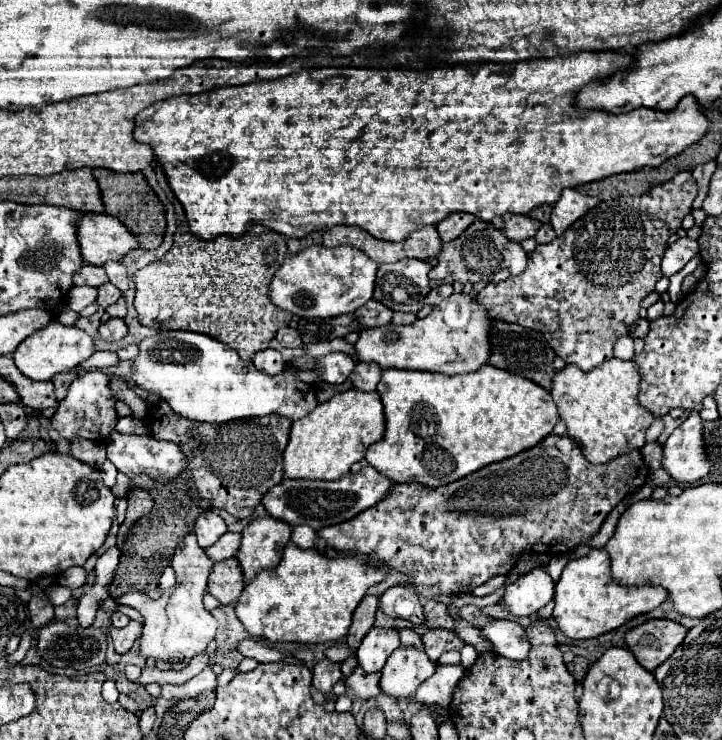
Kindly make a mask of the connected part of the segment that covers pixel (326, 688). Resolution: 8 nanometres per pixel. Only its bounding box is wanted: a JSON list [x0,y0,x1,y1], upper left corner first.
[312,659,342,695]

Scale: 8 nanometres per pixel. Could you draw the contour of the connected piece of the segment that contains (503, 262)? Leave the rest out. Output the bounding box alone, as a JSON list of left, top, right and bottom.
[428,219,528,285]

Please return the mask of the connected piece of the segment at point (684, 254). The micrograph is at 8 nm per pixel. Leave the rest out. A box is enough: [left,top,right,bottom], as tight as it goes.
[662,237,698,277]

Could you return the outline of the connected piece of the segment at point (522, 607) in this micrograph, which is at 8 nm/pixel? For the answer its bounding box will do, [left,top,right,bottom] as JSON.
[500,569,554,617]

